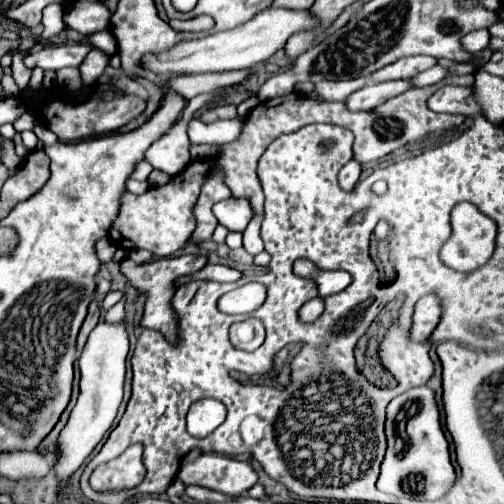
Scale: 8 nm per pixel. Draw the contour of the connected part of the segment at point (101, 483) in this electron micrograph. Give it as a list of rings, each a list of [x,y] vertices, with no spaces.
[[[130,445],[122,455],[96,467],[90,475],[90,485],[100,493],[124,491],[140,485],[144,475],[146,469],[142,465],[142,447]]]

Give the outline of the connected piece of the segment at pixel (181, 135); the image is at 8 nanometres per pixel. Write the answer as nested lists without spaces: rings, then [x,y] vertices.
[[[198,95],[194,97],[188,107],[184,109],[182,119],[178,121],[178,125],[174,125],[170,129],[170,133],[166,133],[164,137],[160,137],[148,151],[146,151],[146,161],[152,163],[154,169],[160,169],[168,175],[176,175],[182,169],[186,169],[186,165],[190,163],[190,141],[186,135],[186,125],[192,117],[196,117],[196,111],[200,111],[202,107],[206,107],[208,103],[204,103],[208,99],[208,95]]]

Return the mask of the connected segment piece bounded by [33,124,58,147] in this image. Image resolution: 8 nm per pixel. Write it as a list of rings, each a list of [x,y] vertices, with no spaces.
[[[36,125],[33,131],[36,133],[38,139],[43,143],[44,147],[50,146],[58,141],[58,137],[44,125]]]

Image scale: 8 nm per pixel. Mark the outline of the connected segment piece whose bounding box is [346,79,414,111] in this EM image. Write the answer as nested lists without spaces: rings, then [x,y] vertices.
[[[402,79],[402,81],[384,81],[384,83],[372,83],[362,87],[360,91],[354,91],[352,95],[348,95],[346,99],[346,107],[352,111],[372,111],[374,107],[382,105],[384,101],[388,101],[394,95],[400,95],[408,89],[412,89],[412,81],[410,79]]]

